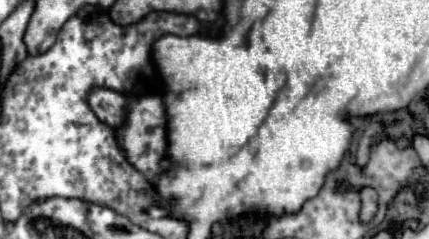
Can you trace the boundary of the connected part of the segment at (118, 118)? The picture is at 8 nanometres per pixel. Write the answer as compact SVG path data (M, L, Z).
M92 87L88 93L88 105L102 123L110 127L122 125L126 107L126 97L122 93L106 87Z

